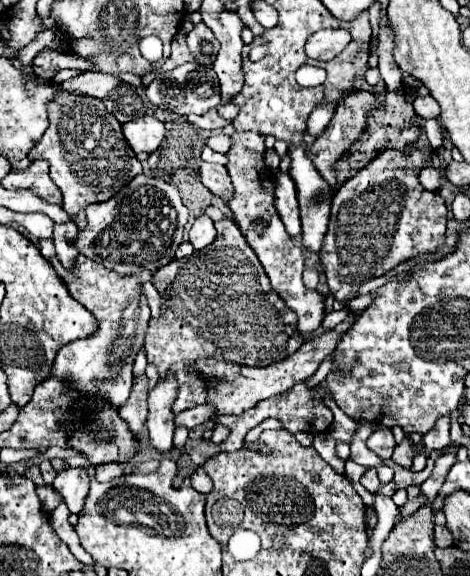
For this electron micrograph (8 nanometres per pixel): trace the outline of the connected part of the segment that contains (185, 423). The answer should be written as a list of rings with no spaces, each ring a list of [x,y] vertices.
[[[197,405],[193,409],[187,409],[179,415],[175,415],[175,425],[177,427],[197,427],[203,421],[207,421],[207,417],[211,417],[211,407],[209,405]]]

